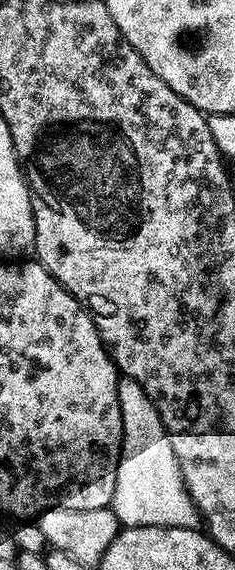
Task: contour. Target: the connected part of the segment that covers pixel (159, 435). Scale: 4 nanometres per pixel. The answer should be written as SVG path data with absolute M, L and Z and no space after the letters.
M121 379L117 382L117 390L123 415L123 439L111 506L114 515L125 527L162 525L184 529L198 528L202 524L201 515L183 483L175 451L171 451L169 435L165 432L156 407L143 391L143 387L139 387L139 383Z

